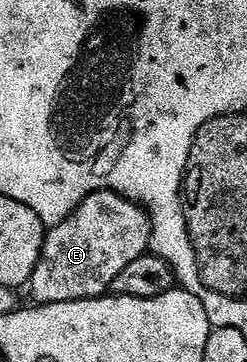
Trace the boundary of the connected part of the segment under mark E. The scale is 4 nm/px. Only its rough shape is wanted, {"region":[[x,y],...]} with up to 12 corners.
{"region":[[93,192],[46,231],[41,306],[104,297],[148,253],[151,218]]}

